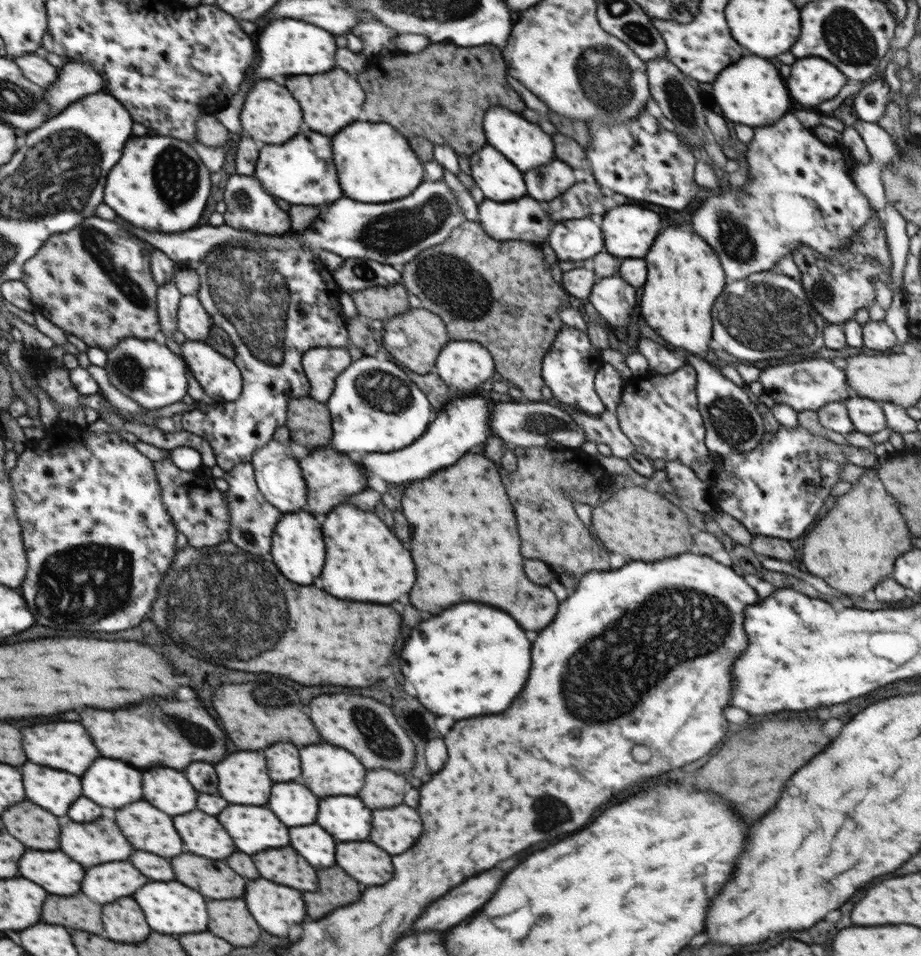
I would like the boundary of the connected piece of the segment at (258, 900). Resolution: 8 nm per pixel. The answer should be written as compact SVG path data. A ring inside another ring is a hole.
M264 878L250 882L244 900L248 900L248 908L252 908L256 922L274 936L288 936L290 926L300 924L306 918L304 900L298 890Z

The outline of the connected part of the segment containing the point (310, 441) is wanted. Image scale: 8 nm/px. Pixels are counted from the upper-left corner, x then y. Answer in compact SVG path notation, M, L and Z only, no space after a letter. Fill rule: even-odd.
M310 396L292 398L288 402L285 425L294 442L311 450L328 445L333 435L327 405Z

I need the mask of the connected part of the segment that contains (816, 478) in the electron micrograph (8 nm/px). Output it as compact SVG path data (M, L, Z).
M780 425L776 432L764 432L760 443L752 451L732 451L722 457L722 466L718 466L718 470L722 470L721 476L708 480L708 501L715 511L726 512L739 520L752 535L791 541L798 539L819 520L818 514L830 498L832 488L844 480L840 470L848 463L841 444L800 425L792 429Z

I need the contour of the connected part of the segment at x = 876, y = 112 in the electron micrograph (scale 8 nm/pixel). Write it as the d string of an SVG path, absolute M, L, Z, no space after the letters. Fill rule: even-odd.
M877 78L855 95L853 110L858 119L877 123L884 116L888 102L890 102L890 87L882 78Z

